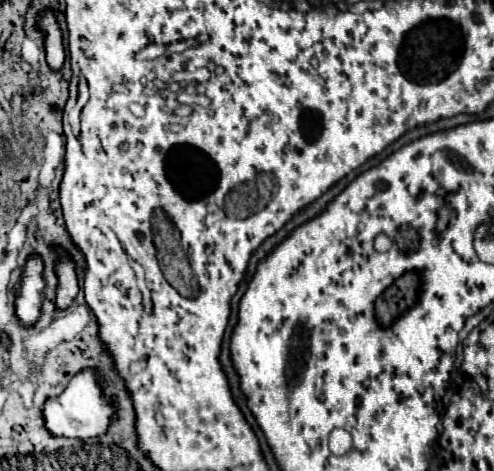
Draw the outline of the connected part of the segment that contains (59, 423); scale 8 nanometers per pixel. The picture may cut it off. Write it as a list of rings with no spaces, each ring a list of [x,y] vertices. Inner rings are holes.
[[[94,367],[84,369],[84,395],[78,387],[66,387],[60,397],[48,399],[44,405],[44,417],[46,417],[46,429],[50,433],[60,435],[60,437],[76,437],[76,439],[92,439],[100,437],[108,431],[116,417],[116,401],[112,395],[104,393],[102,387],[102,377]],[[84,399],[84,403],[82,403]]]

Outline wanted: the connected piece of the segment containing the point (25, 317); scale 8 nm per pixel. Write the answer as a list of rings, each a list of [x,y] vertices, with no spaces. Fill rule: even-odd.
[[[34,255],[26,261],[24,273],[22,273],[22,283],[16,291],[16,315],[26,327],[34,325],[40,317],[40,307],[42,307],[42,299],[44,299],[42,289],[44,289],[42,259]]]

